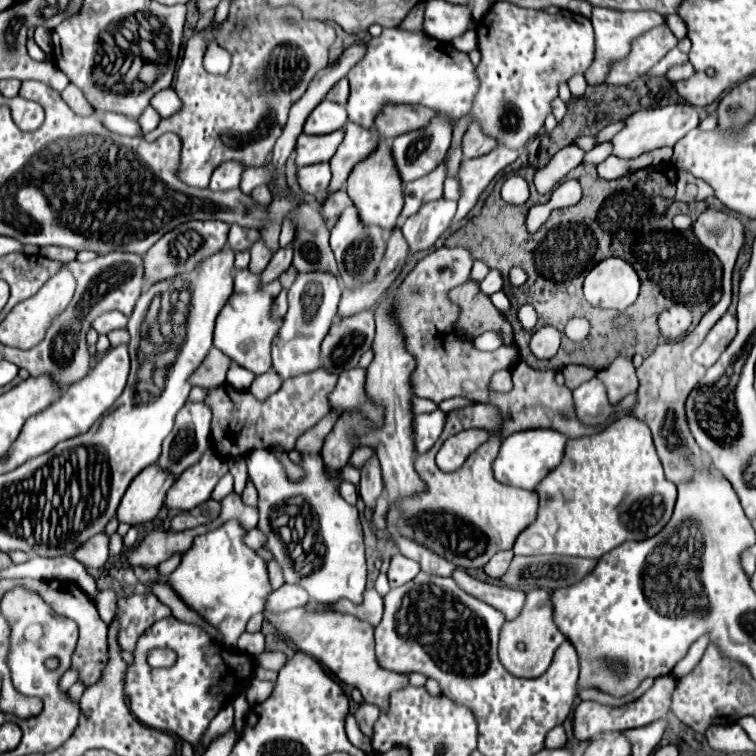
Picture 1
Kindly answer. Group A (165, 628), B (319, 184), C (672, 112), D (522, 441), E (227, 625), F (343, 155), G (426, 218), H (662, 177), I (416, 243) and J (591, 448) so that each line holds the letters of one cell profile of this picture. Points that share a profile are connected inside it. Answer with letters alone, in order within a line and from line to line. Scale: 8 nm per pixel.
A
B
C
D
E
F
G I
H
J

